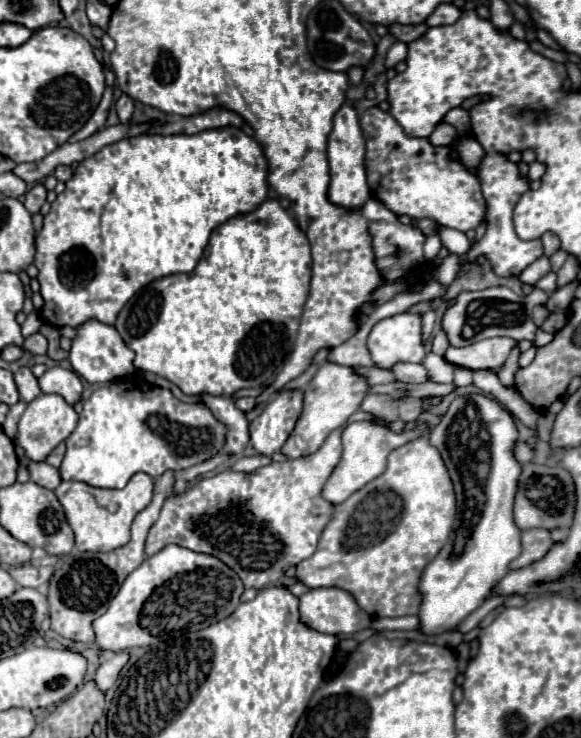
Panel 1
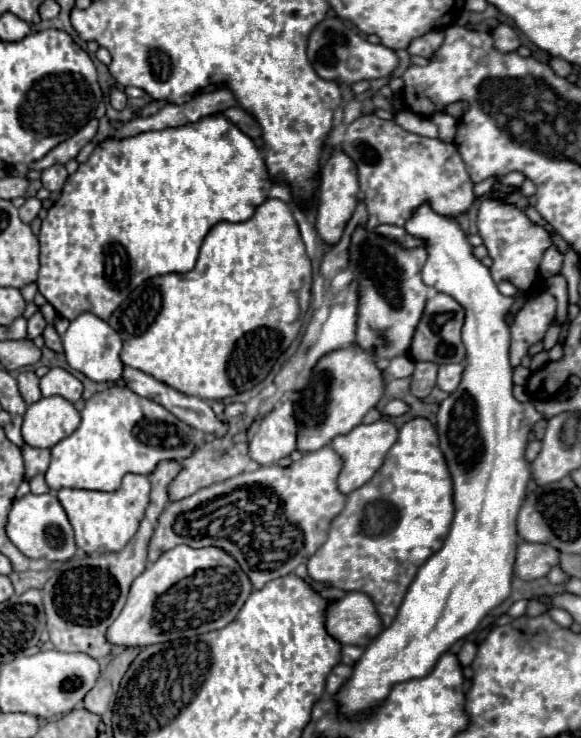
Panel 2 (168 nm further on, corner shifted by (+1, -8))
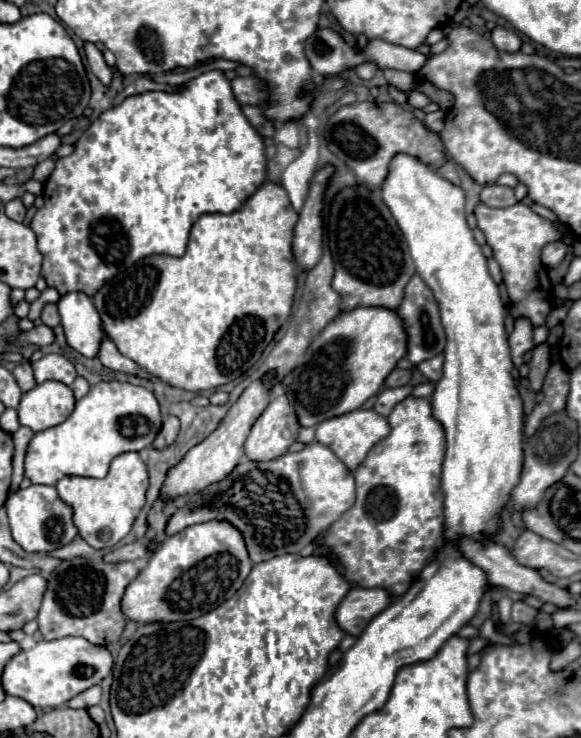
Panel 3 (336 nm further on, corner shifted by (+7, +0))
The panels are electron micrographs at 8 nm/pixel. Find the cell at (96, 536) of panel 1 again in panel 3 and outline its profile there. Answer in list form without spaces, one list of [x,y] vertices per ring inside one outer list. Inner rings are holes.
[[[137,452],[117,456],[111,462],[109,474],[101,480],[65,476],[55,484],[59,498],[73,510],[73,524],[79,530],[79,536],[93,548],[111,548],[129,534],[133,520],[145,506],[147,486],[147,470]]]

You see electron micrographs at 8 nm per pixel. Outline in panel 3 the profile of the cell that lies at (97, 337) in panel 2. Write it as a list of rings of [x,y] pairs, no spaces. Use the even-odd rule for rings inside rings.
[[[71,292],[57,306],[67,344],[85,358],[97,358],[105,332],[93,300],[83,292]]]

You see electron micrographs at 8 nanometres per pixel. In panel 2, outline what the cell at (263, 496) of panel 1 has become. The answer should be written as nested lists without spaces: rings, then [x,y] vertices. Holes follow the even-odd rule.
[[[323,446],[321,450],[307,452],[301,460],[293,462],[293,466],[289,468],[283,468],[277,464],[263,466],[257,472],[237,474],[225,482],[199,490],[189,498],[171,502],[163,510],[159,524],[151,536],[149,550],[147,550],[149,562],[155,562],[163,552],[179,544],[187,544],[191,548],[219,546],[227,550],[241,564],[253,588],[259,590],[269,580],[291,574],[291,570],[307,562],[309,556],[313,556],[313,552],[327,540],[329,524],[341,512],[347,498],[337,488],[339,470],[341,470],[341,456],[337,456],[337,452],[331,446]]]

